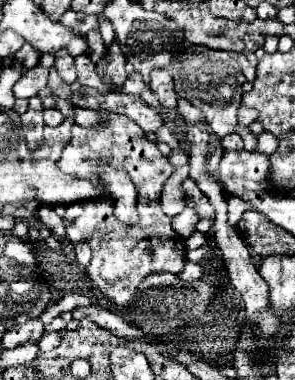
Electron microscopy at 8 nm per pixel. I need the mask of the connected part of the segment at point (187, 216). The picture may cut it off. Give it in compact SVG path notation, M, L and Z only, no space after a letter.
M186 206L184 212L180 212L178 216L172 218L172 228L174 228L174 232L176 232L178 236L188 238L188 236L194 232L194 226L196 226L198 220L200 220L200 218L198 218L198 214L194 212L194 208Z

